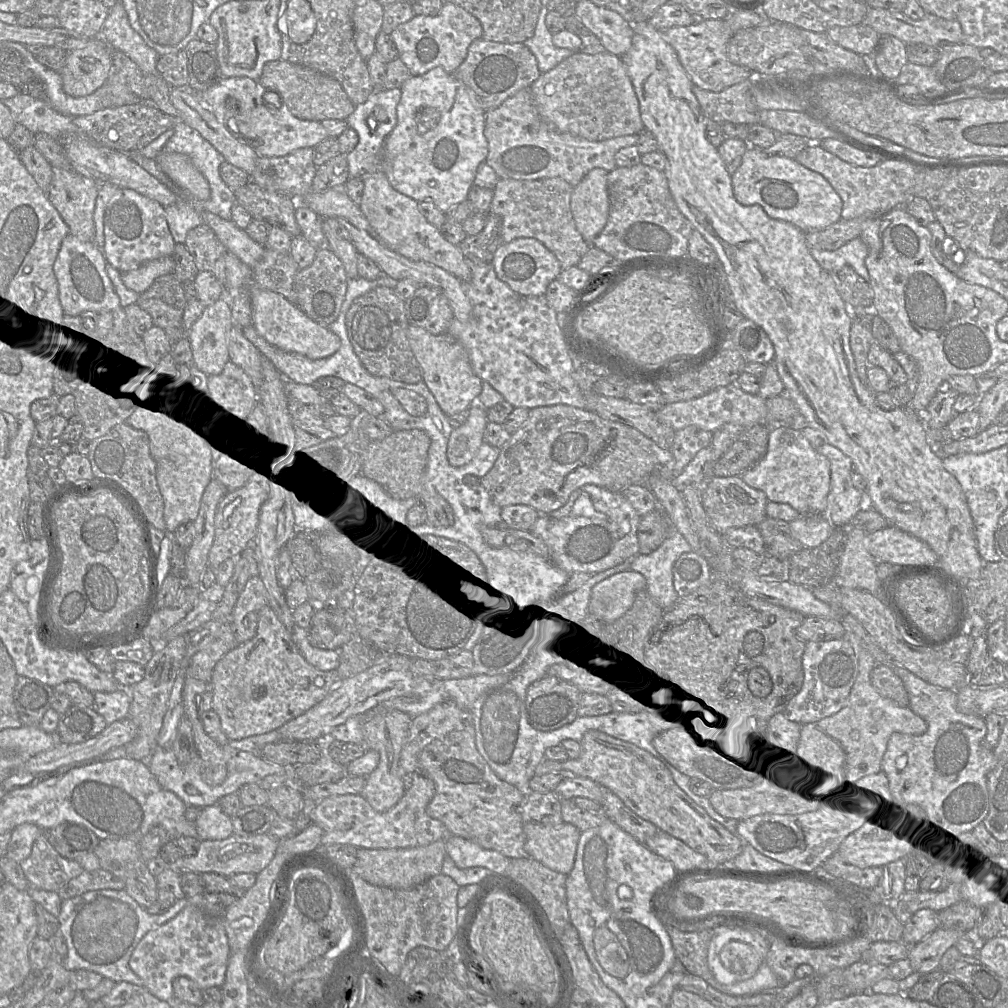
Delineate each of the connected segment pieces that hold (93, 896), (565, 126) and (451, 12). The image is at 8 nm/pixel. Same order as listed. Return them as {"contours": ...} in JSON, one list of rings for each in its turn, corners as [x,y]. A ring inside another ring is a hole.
{"contours":[[[[114,889],[89,891],[64,900],[58,915],[59,930],[67,945],[67,955],[62,966],[67,970],[90,970],[116,983],[129,982],[144,987],[143,980],[129,966],[134,949],[150,930],[173,919],[188,904],[189,900],[183,898],[165,913],[153,915],[125,890]]],[[[581,52],[563,60],[548,72],[541,73],[530,90],[541,118],[559,132],[580,136],[590,141],[634,135],[644,128],[639,102],[622,58],[609,52],[588,55]]],[[[445,1],[441,11],[435,16],[415,15],[411,20],[399,25],[392,33],[398,57],[409,68],[412,76],[423,75],[434,67],[442,67],[452,74],[467,56],[471,43],[482,38],[480,21],[464,8]]]]}

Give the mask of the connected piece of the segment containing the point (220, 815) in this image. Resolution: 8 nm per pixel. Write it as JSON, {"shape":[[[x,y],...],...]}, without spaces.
{"shape":[[[218,803],[202,808],[194,823],[201,841],[224,840],[234,833],[231,817],[221,810]]]}

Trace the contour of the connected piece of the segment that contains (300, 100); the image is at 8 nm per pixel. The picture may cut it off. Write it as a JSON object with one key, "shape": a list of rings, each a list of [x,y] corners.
{"shape":[[[283,59],[266,62],[257,82],[263,88],[279,91],[290,113],[301,120],[346,120],[356,107],[335,78]]]}

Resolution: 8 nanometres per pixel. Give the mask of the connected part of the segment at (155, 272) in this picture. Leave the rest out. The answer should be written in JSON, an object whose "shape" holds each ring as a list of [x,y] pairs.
{"shape":[[[171,255],[148,261],[137,269],[122,273],[121,280],[128,290],[141,295],[158,278],[171,274],[173,270],[174,261]]]}

